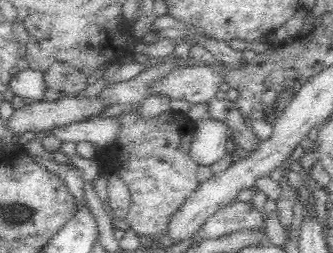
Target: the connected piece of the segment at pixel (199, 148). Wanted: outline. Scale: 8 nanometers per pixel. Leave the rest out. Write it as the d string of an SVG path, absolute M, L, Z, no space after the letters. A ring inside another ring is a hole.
M210 117L198 120L193 131L190 156L197 165L213 165L225 154L225 143L231 137L225 123Z

